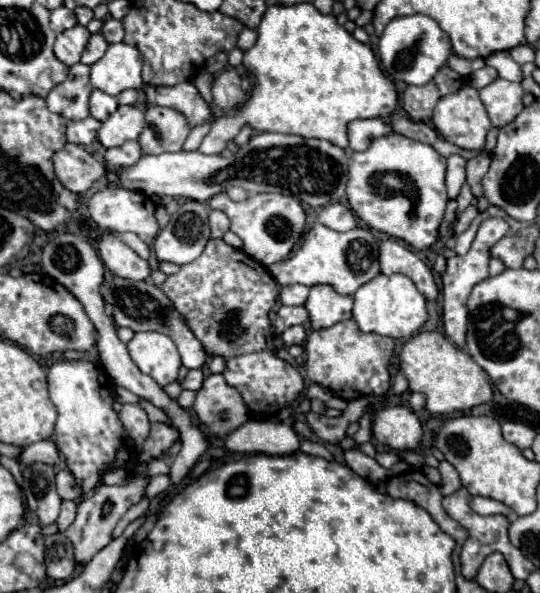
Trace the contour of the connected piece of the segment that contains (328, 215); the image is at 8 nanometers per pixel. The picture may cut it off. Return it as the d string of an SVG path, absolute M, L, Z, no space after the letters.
M346 204L324 206L322 212L318 214L318 222L328 226L328 228L332 228L332 230L338 230L338 232L346 232L346 230L356 228L354 212Z

